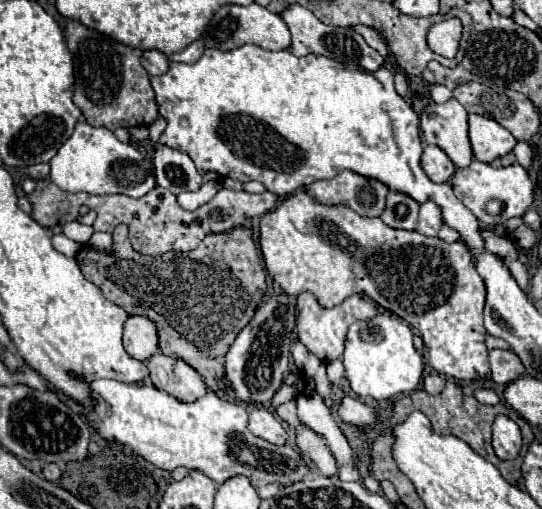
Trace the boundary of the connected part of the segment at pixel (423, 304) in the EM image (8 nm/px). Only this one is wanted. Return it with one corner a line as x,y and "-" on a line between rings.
300,189
260,219
260,249
266,271
282,291
292,295
310,291
324,307
336,307
350,295
364,293
420,331
428,349
426,363
440,375
456,381
474,381
490,375
488,349
484,345
486,333
480,317
484,309
484,281
480,281
480,275
472,265
472,255
464,243
444,243
438,237
426,237
416,231
388,229
378,217
360,217
344,205
320,205

